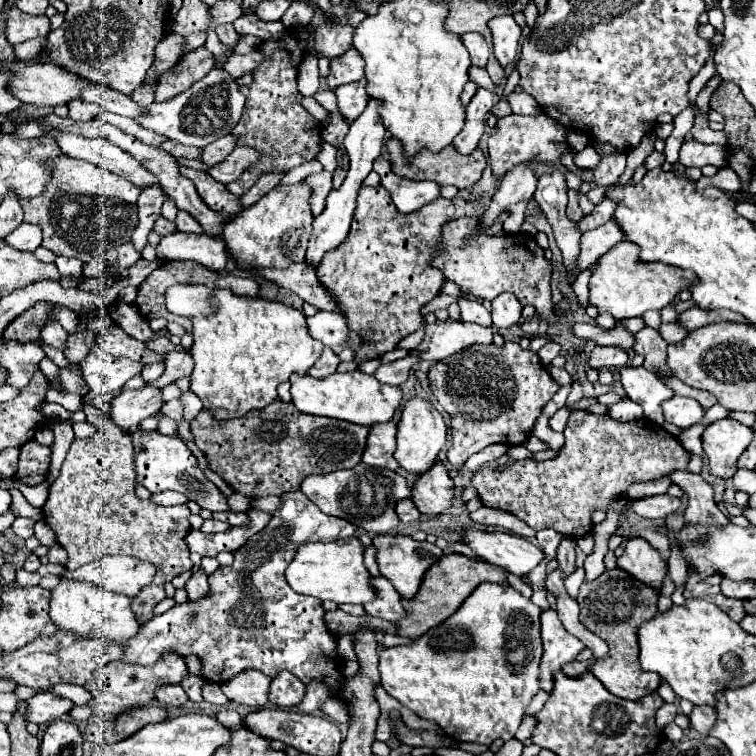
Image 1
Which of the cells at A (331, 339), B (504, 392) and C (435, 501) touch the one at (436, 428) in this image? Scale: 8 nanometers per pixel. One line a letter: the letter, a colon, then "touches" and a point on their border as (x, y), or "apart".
A: apart
B: touches (439, 407)
C: touches (429, 469)

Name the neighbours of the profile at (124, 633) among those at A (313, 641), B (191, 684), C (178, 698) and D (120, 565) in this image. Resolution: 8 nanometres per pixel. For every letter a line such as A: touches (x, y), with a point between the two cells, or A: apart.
A: touches (133, 636)
B: apart
C: apart
D: touches (97, 584)

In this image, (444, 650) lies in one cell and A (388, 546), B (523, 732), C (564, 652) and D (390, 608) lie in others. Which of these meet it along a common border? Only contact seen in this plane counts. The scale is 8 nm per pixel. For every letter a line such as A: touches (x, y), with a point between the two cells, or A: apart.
A: apart
B: touches (518, 726)
C: touches (542, 650)
D: apart

